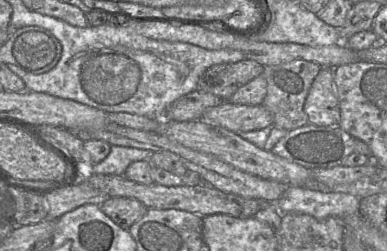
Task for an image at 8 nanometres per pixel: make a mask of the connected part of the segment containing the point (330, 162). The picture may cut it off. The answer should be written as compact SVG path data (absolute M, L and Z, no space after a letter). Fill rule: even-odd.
M307 124L289 131L271 150L287 161L308 169L343 166L345 159L354 152L354 139L339 126Z

